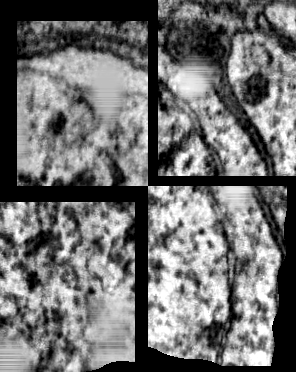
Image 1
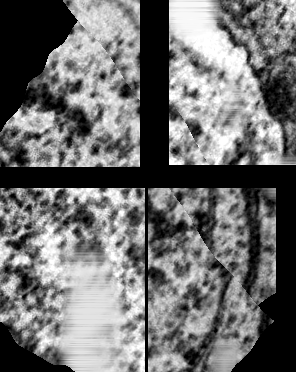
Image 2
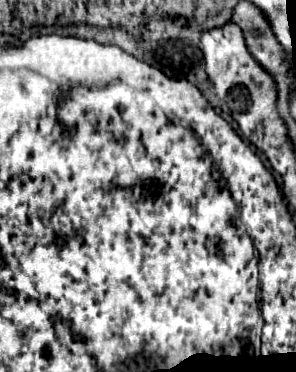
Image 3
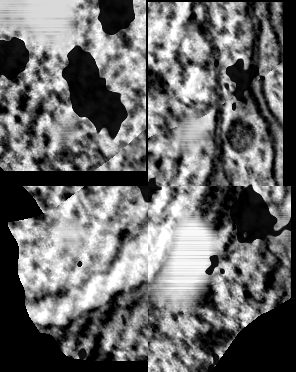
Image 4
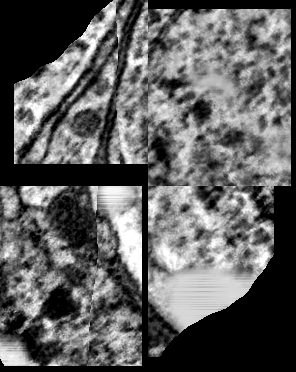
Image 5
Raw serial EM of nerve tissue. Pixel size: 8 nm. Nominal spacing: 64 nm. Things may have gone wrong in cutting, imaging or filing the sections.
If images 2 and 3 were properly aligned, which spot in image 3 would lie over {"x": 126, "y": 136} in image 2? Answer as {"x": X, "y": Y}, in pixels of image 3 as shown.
{"x": 67, "y": 163}

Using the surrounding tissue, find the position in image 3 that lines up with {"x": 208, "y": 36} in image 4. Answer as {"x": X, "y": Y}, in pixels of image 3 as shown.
{"x": 232, "y": 204}

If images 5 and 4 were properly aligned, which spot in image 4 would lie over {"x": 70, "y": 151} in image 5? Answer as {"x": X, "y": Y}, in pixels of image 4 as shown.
{"x": 244, "y": 167}

